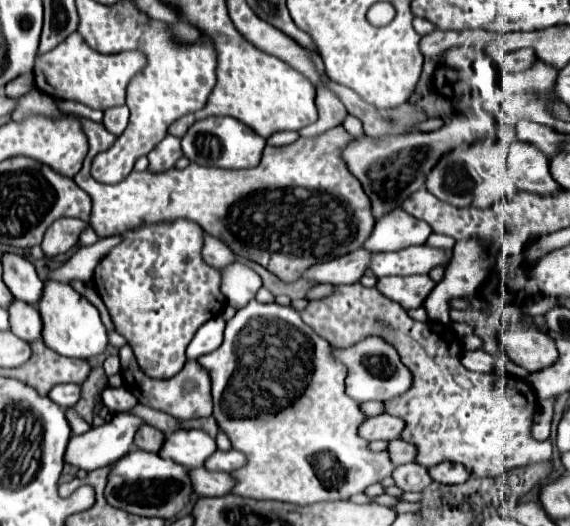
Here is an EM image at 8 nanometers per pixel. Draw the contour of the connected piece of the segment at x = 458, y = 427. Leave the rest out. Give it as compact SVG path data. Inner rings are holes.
M361 283L339 285L331 297L311 301L309 307L301 311L301 317L309 327L313 327L315 333L327 339L333 347L347 349L357 341L375 335L397 349L403 363L413 373L413 387L409 389L409 399L393 399L393 401L385 401L385 405L387 405L387 413L393 413L407 423L405 431L401 433L401 439L417 445L419 453L415 461L419 465L433 467L443 461L451 461L451 463L465 465L475 477L499 477L505 471L511 471L515 467L551 459L551 447L553 447L551 439L537 441L531 435L533 419L537 413L537 395L533 393L533 387L527 381L497 371L475 373L465 369L459 361L459 339L457 341L443 339L439 333L433 331L433 325L411 319L401 305L385 297L377 287L369 289L363 287Z

